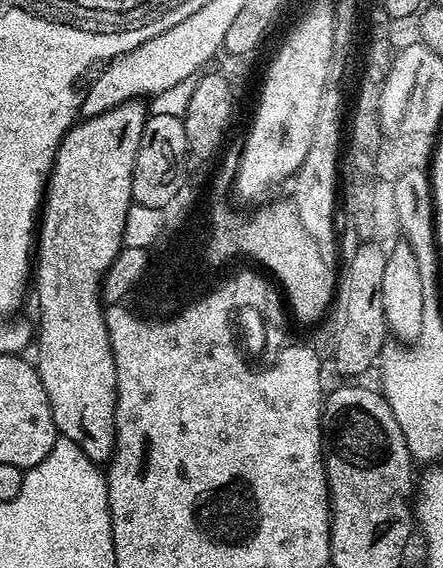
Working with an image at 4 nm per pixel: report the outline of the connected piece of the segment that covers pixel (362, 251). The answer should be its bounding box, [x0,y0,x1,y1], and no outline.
[331,242,389,375]

